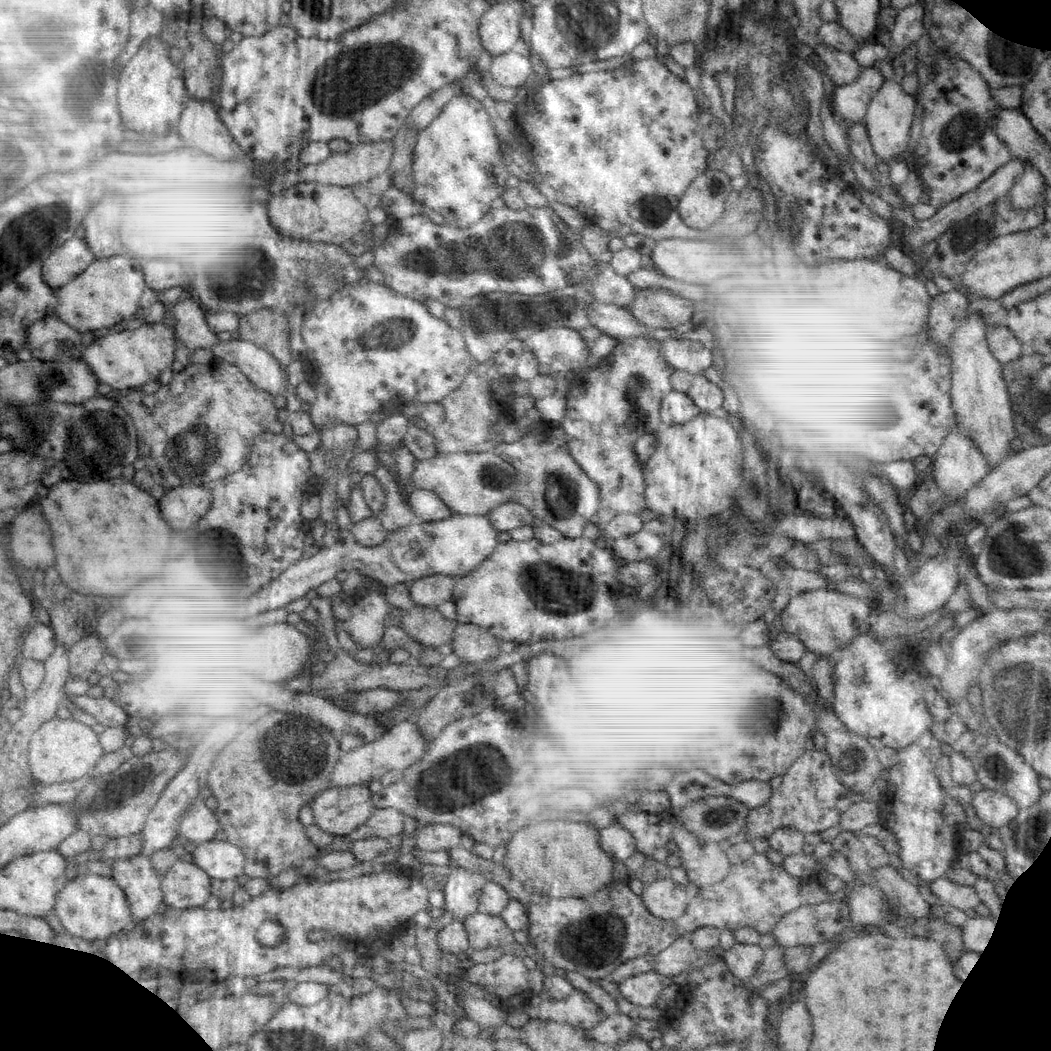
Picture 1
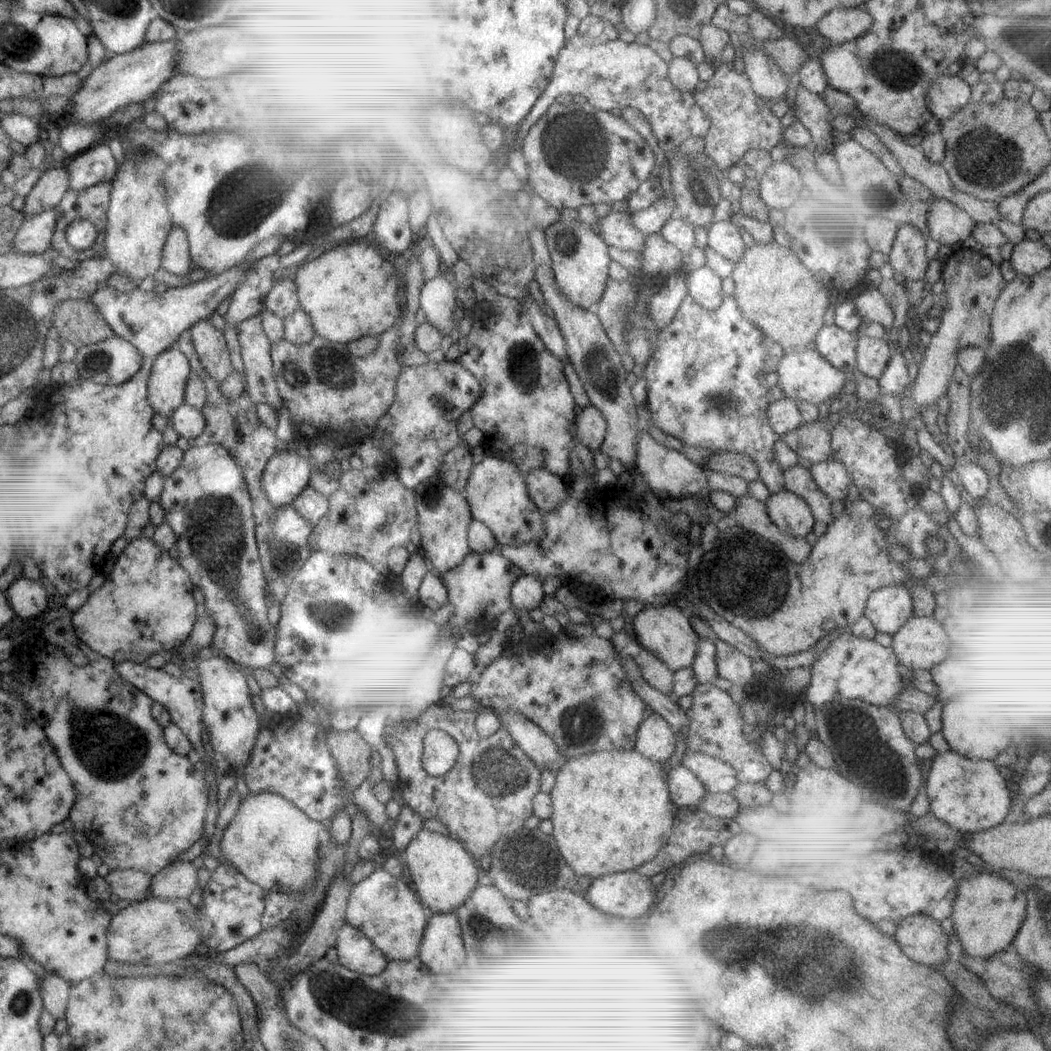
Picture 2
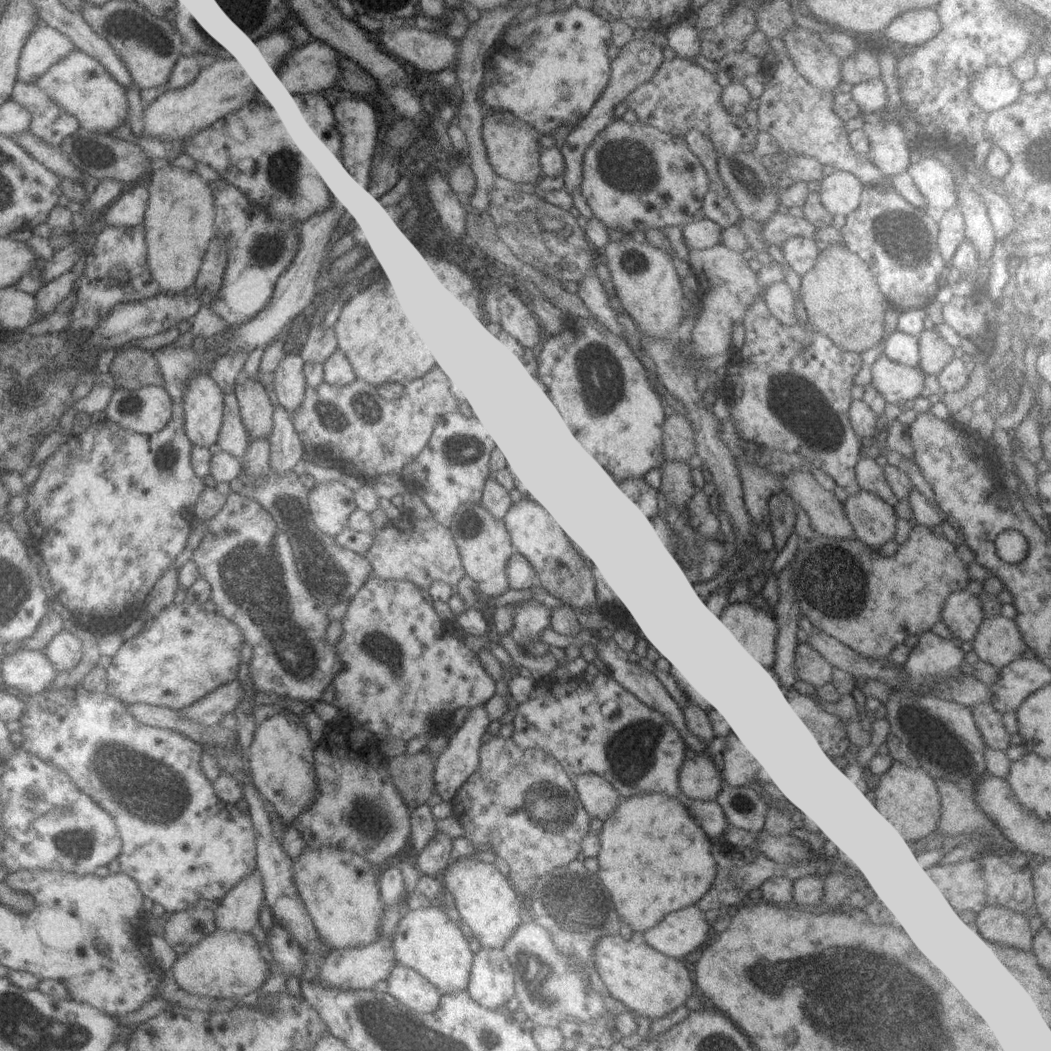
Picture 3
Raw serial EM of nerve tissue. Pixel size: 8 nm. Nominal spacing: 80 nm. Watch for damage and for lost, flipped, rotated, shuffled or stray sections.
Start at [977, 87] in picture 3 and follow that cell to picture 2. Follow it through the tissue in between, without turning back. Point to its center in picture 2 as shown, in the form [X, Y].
[948, 94]

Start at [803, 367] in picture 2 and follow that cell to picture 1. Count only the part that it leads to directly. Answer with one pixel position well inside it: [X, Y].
[461, 888]

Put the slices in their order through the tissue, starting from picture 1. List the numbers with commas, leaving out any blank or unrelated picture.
1, 3, 2

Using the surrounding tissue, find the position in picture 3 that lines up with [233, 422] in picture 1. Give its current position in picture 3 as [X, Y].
[510, 777]

